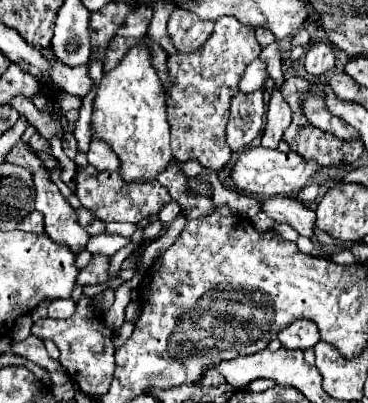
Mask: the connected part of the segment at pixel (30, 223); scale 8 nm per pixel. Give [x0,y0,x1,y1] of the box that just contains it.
[17,211,45,233]

